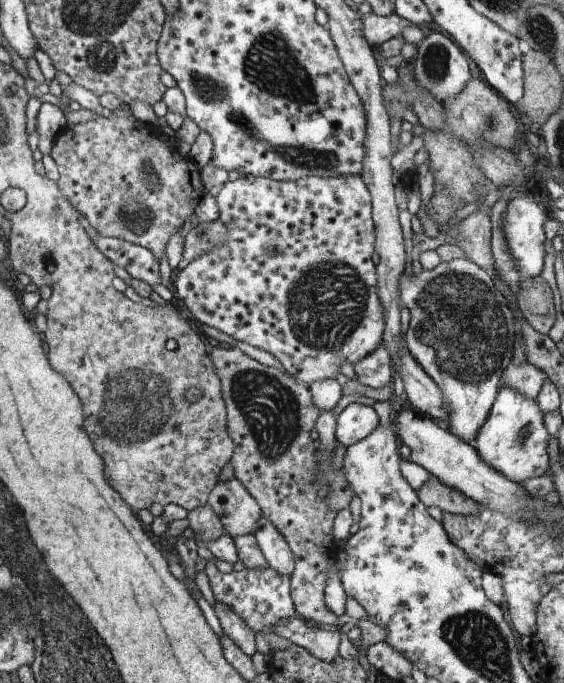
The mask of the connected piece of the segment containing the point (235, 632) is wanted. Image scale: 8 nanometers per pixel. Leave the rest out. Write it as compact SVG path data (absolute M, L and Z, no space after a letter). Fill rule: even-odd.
M216 602L214 611L220 621L224 635L228 636L246 656L250 658L254 656L257 653L256 633L248 628L248 624L230 606Z

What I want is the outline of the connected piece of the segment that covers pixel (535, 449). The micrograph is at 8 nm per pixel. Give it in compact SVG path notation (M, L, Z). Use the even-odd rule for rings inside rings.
M504 384L504 388L500 388L499 399L492 408L491 418L474 438L473 445L478 456L514 483L526 485L528 480L542 476L548 468L548 432L542 418L542 409L536 399L532 400L531 397L516 392L509 384Z

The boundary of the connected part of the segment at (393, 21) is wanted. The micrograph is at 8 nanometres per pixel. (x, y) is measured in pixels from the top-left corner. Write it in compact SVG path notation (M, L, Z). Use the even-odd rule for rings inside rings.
M372 12L364 16L364 38L374 47L393 37L401 36L402 30L410 25L410 22L396 13L382 17Z

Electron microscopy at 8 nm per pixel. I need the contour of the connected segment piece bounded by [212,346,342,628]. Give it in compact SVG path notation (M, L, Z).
M236 347L212 350L212 360L223 382L223 396L227 404L227 429L232 441L236 444L236 452L232 456L234 477L248 490L248 493L260 506L261 513L266 516L282 536L295 557L295 568L291 575L291 592L295 610L305 622L315 622L318 627L339 625L338 617L328 610L325 602L324 588L328 580L328 570L338 554L338 544L332 536L335 509L328 508L328 482L324 476L320 478L316 472L316 444L310 436L318 418L318 408L312 398L311 389L299 384L287 372L273 366L264 366L257 360L244 354Z

